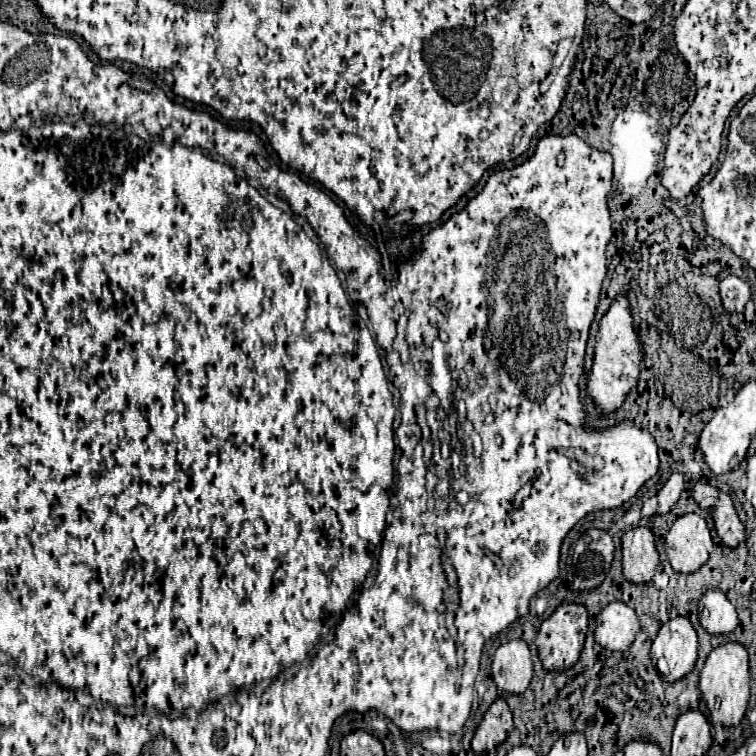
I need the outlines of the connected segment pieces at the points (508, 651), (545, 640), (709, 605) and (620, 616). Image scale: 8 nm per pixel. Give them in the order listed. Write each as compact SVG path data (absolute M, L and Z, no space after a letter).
M522 638L502 644L492 658L492 678L498 690L522 694L532 680L530 648Z
M560 604L550 618L546 618L536 634L536 646L540 660L546 670L564 670L570 668L584 646L584 636L588 630L588 612L582 604Z
M710 588L698 602L700 624L710 634L730 634L738 626L738 614L734 604L718 588Z
M610 602L596 616L594 640L608 650L624 650L634 642L638 630L640 624L636 612L624 602Z

